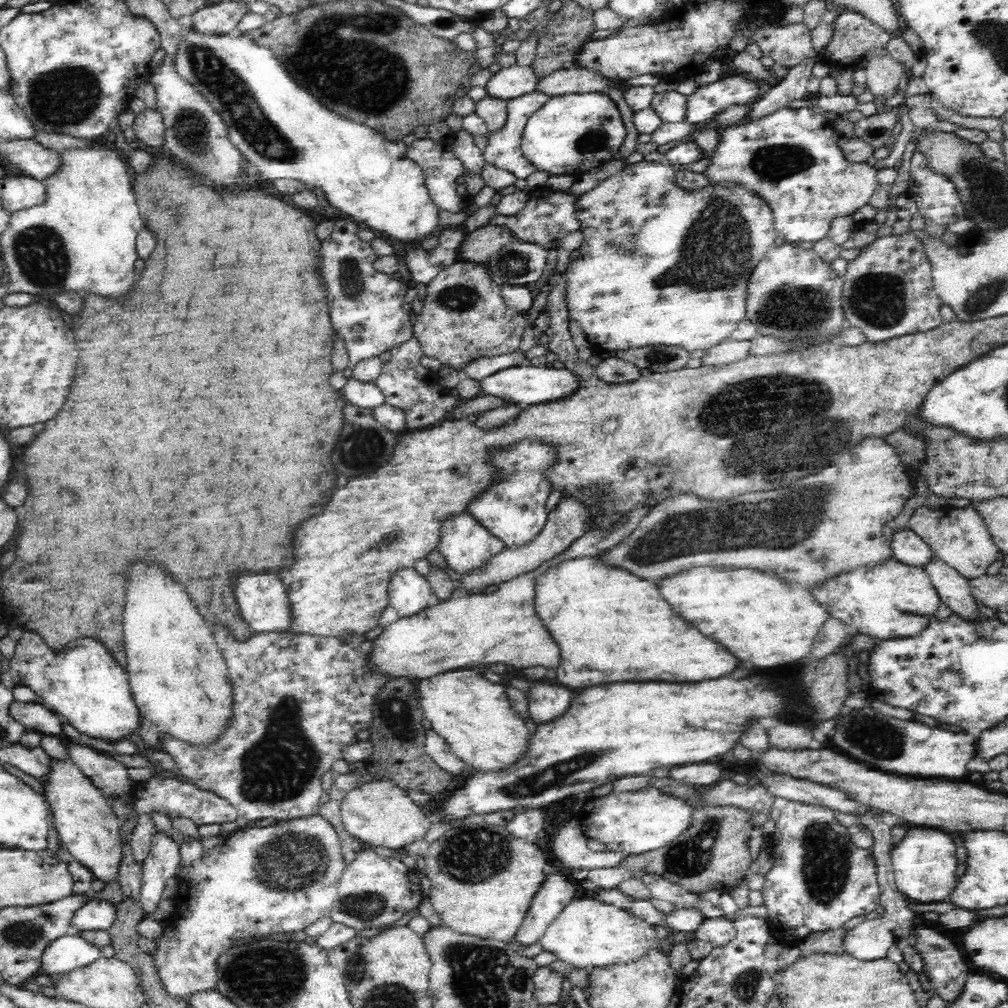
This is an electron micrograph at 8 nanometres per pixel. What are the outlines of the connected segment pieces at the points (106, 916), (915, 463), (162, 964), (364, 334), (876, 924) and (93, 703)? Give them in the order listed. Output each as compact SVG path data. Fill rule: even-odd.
M98 898L87 900L73 913L72 929L78 932L110 929L116 920L116 905Z
M903 427L892 431L883 437L884 443L896 450L896 455L900 457L902 465L910 468L918 468L922 462L923 454L926 452L926 445L923 440L916 438L903 430Z
M321 815L309 816L308 818L297 818L287 821L278 821L271 823L270 825L263 827L244 827L239 828L235 832L232 832L226 838L223 838L221 843L208 850L203 850L203 853L196 860L193 860L190 865L186 865L186 868L178 870L178 874L175 878L178 881L179 890L172 897L175 902L175 911L172 917L164 923L164 935L161 937L158 953L153 957L156 960L156 967L164 983L166 991L179 1000L187 1001L192 994L196 992L202 992L204 990L215 990L215 976L216 976L216 964L218 964L218 958L220 954L231 946L236 946L234 942L242 940L242 943L247 940L264 939L268 935L277 933L295 933L299 930L304 930L312 923L316 922L319 918L328 916L331 913L333 902L339 893L337 884L341 879L341 874L346 868L343 855L341 853L341 845L336 834L336 830L330 824L327 819L324 819Z
M345 217L334 222L332 234L322 244L322 276L331 325L336 336L344 342L353 366L413 338L413 318L402 308L409 285L380 274L374 268L374 260L379 256L370 241L358 236L365 225Z
M880 918L865 919L858 926L846 931L844 953L857 960L870 961L887 957L888 950L898 940L887 922Z
M24 628L20 640L16 642L14 656L9 663L11 664L10 676L14 686L28 686L30 690L34 690L36 696L42 700L42 704L54 712L62 714L80 734L106 740L106 742L118 742L140 726L142 716L131 695L126 670L116 662L116 658L110 654L110 650L92 636L76 638L68 646L64 646L60 650L52 650L38 632L34 629Z

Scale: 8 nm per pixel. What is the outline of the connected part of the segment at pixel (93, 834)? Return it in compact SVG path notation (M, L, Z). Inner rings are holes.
M70 755L64 760L50 759L47 773L39 781L44 788L45 801L50 804L52 825L57 829L62 847L74 860L88 867L95 879L106 884L116 881L123 851L119 835L121 820L102 791Z

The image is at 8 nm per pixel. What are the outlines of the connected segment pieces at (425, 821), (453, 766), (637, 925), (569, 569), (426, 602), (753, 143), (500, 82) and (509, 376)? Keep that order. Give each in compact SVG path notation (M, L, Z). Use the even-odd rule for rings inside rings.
M386 775L370 782L361 782L358 788L345 792L337 803L348 834L368 845L404 848L413 841L422 840L432 823L438 821L434 816L427 816L422 811L423 807L416 805L406 790L396 786Z
M434 729L425 730L424 750L434 765L442 771L448 771L453 776L462 774L466 764L451 750L446 740Z
M580 892L550 921L546 932L536 941L543 952L554 954L577 968L630 964L646 954L657 941L655 926L634 916L614 904L594 899L591 894Z
M601 555L574 557L572 560L559 561L558 564L547 568L541 573L540 576L535 577L534 608L538 618L543 622L546 630L558 645L560 660L555 668L558 672L556 680L560 684L564 684L565 687L588 688L588 686L604 684L604 682L650 682L650 680L660 680L660 682L700 682L700 680L718 678L720 674L730 672L736 666L736 660L720 644L716 644L714 640L702 636L700 632L694 632L694 628L690 628L678 614L674 614L670 610L670 604L666 604L666 600L662 600L662 596L660 596L654 582L642 580L642 578L638 578L625 568L604 563L601 560Z
M413 566L398 568L392 574L387 589L387 606L392 606L398 616L411 617L430 606L433 598L431 585Z
M782 108L777 112L771 113L770 116L759 117L758 120L746 121L739 125L729 126L721 129L722 135L720 137L716 150L711 154L712 163L706 168L706 177L710 181L716 181L722 183L740 183L746 188L752 189L757 193L760 193L774 213L774 229L778 233L778 237L784 240L786 243L798 244L798 242L816 242L821 238L827 236L827 230L830 226L830 221L835 216L852 215L862 206L866 206L870 202L871 196L874 194L876 187L879 185L877 177L877 170L869 166L866 161L861 163L851 163L844 158L840 147L837 145L839 136L831 125L831 121L820 114L820 112L814 112L810 108Z
M513 65L498 70L485 84L487 94L506 102L536 91L539 78L531 66Z
M528 364L522 367L506 368L502 372L497 372L481 380L480 384L485 395L496 396L525 408L532 405L560 402L560 400L576 394L578 388L582 386L582 379L580 375L576 375L576 371L566 367L556 369L552 366L538 367Z

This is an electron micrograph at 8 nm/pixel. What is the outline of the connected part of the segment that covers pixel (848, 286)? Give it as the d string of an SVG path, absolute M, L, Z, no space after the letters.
M912 230L898 236L878 238L866 246L856 258L848 262L847 271L843 274L842 308L845 318L851 326L860 328L871 343L909 335L910 333L926 332L940 326L944 320L940 314L942 299L935 291L931 271L932 263L928 259L924 243L916 238Z

